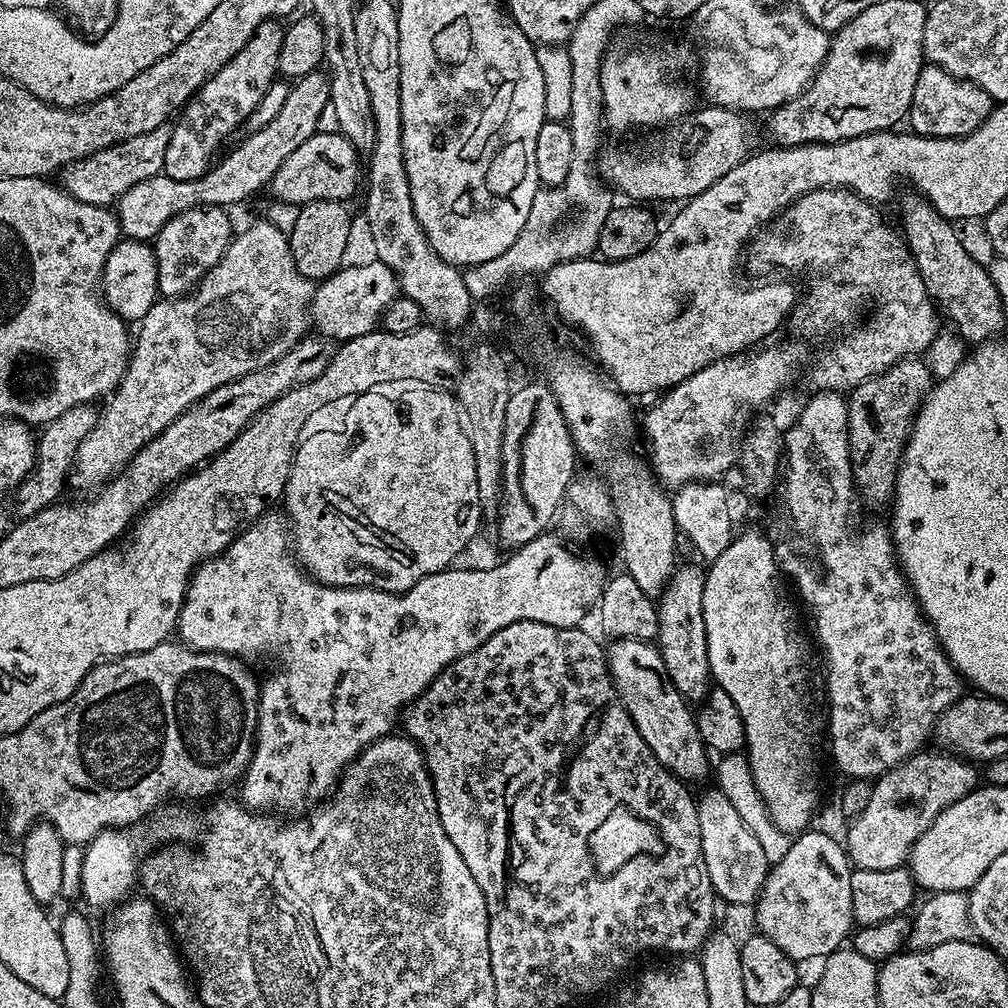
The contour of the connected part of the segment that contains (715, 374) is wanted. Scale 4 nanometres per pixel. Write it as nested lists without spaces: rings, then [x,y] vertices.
[[[763,348],[751,354],[730,356],[727,360],[719,360],[698,370],[690,378],[667,389],[659,397],[661,400],[645,414],[644,436],[652,443],[650,467],[665,489],[675,490],[684,484],[697,482],[716,482],[723,472],[734,468],[746,435],[744,415],[774,399],[776,392],[782,391],[796,372],[796,356],[790,349]]]

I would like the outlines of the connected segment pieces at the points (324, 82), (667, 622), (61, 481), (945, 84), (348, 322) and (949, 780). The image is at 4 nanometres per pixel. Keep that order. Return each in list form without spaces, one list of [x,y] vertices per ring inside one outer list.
[[[317,70],[299,77],[293,83],[296,85],[285,94],[284,101],[281,102],[280,109],[273,114],[272,120],[266,121],[257,132],[250,133],[221,164],[219,161],[209,168],[206,175],[199,176],[196,180],[175,180],[161,174],[154,178],[146,178],[146,182],[138,182],[138,186],[132,186],[130,190],[126,190],[126,194],[122,194],[114,205],[116,219],[120,221],[121,233],[129,240],[152,242],[162,230],[162,226],[166,226],[166,222],[170,222],[170,218],[174,218],[179,212],[185,212],[202,204],[221,206],[240,204],[243,200],[250,199],[263,184],[264,187],[269,185],[278,166],[282,166],[282,162],[286,162],[286,158],[290,158],[290,154],[294,154],[294,150],[298,150],[298,146],[302,146],[302,142],[306,142],[306,138],[310,138],[321,127],[320,119],[326,116],[330,108],[328,77],[329,73],[324,70]]]
[[[681,563],[673,571],[672,577],[669,578],[663,592],[658,597],[658,634],[656,640],[662,654],[662,662],[666,662],[666,670],[670,674],[674,686],[678,686],[678,694],[682,694],[685,701],[693,702],[692,700],[696,700],[695,702],[700,702],[708,695],[712,680],[708,647],[706,646],[706,622],[702,618],[702,590],[704,589],[705,569],[699,563],[696,563],[697,565],[683,564]]]
[[[79,404],[74,410],[66,410],[62,418],[54,418],[54,422],[43,425],[39,433],[36,446],[36,466],[32,469],[27,480],[20,483],[14,493],[16,499],[17,517],[32,516],[41,512],[61,499],[60,491],[69,479],[70,473],[76,462],[76,451],[81,442],[96,428],[98,412],[92,404]]]
[[[925,63],[914,85],[914,98],[908,107],[907,123],[912,123],[911,131],[918,136],[954,138],[969,136],[986,118],[994,107],[994,101],[986,90],[969,80],[960,80],[954,74],[942,70],[936,64]]]
[[[380,260],[370,262],[369,265],[362,266],[342,266],[333,274],[327,276],[324,280],[319,281],[314,288],[314,303],[310,309],[310,324],[319,335],[327,338],[332,342],[343,342],[353,340],[362,334],[370,334],[377,331],[381,323],[381,317],[387,311],[388,307],[396,301],[398,297],[398,285],[396,276]]]
[[[921,750],[915,756],[901,762],[897,768],[892,768],[879,777],[872,785],[872,797],[866,805],[866,810],[858,814],[849,824],[846,851],[848,859],[856,868],[862,870],[894,870],[907,861],[912,852],[914,842],[922,838],[922,834],[942,814],[946,806],[958,802],[967,792],[977,787],[976,772],[969,761],[955,755],[945,754],[943,751],[928,752]]]

